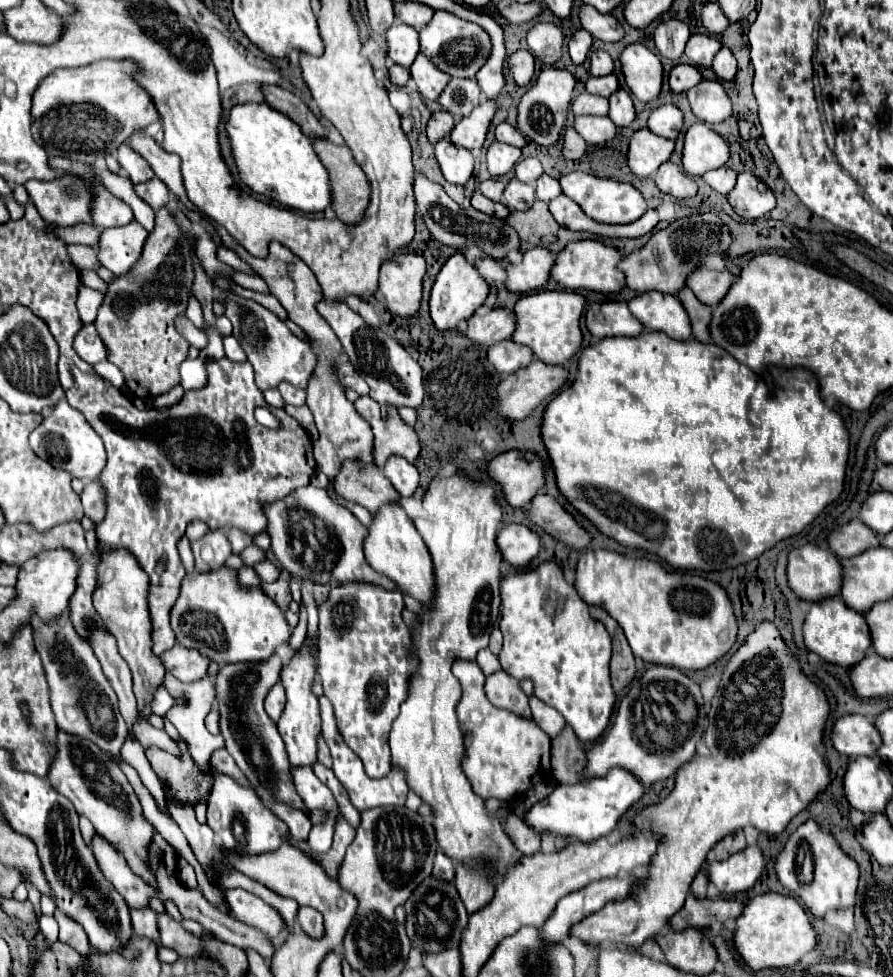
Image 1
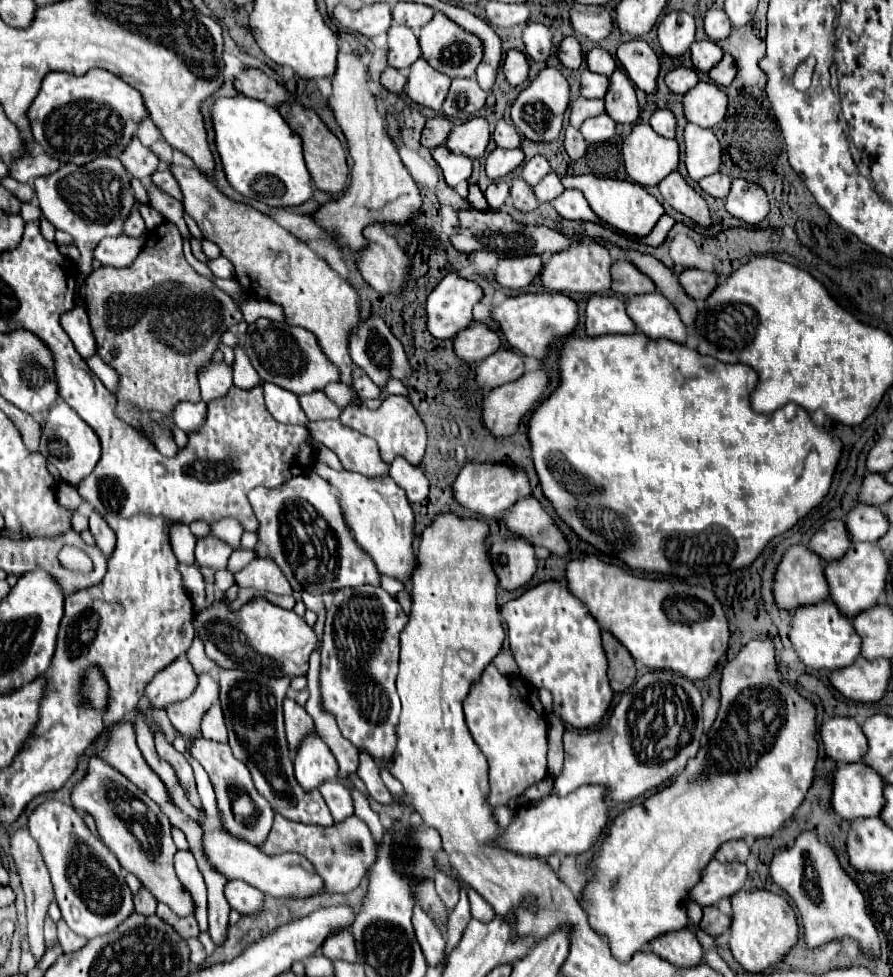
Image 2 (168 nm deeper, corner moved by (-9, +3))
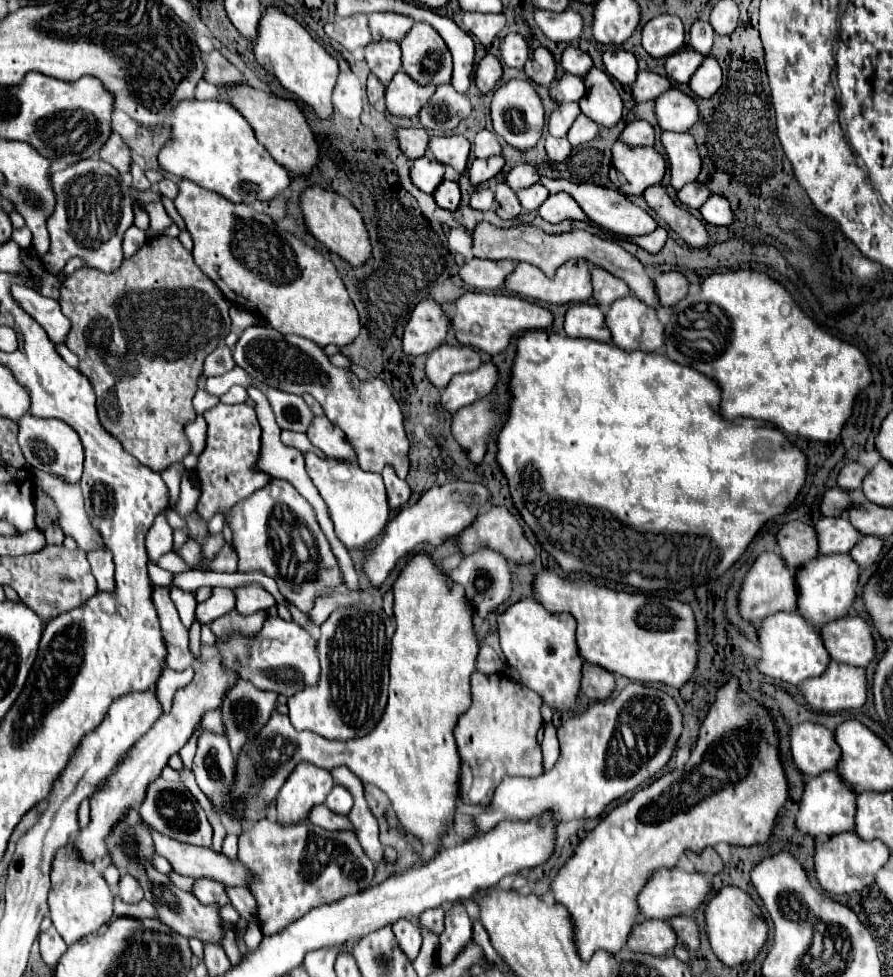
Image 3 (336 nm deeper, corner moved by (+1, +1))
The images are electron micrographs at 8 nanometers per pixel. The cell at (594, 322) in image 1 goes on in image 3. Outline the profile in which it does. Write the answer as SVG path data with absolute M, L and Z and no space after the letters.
M579 303L569 307L565 313L563 329L569 337L585 337L601 343L611 343L609 329L605 327L605 315L597 305Z

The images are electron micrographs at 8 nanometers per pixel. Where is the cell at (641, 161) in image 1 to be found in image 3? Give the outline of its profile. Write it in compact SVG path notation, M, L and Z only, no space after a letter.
M613 145L609 179L623 195L641 195L647 187L657 185L665 175L665 161L653 147Z

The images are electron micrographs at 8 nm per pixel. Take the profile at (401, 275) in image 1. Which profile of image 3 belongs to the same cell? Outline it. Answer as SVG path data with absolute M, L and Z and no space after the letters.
M311 185L305 187L299 195L299 209L303 213L307 231L321 241L329 251L337 253L341 259L345 259L351 265L361 265L365 263L365 259L369 259L371 255L371 247L369 247L369 237L365 231L365 225L361 221L359 211L351 205L349 199L345 199L343 195L323 189L321 185Z

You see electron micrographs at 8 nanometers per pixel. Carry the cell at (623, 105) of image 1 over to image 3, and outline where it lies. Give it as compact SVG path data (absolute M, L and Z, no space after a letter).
M591 67L589 73L583 75L585 95L579 101L581 113L593 119L597 125L613 127L621 119L623 101L613 87L609 75L601 69Z

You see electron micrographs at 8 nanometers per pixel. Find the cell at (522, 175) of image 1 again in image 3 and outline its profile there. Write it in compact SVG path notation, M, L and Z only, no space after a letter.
M519 163L519 165L515 165L509 173L507 173L507 177L505 177L505 183L513 189L513 191L519 191L519 189L523 189L523 187L531 187L533 183L537 183L539 181L539 173L537 173L537 169L533 167L533 165L529 165L529 163Z

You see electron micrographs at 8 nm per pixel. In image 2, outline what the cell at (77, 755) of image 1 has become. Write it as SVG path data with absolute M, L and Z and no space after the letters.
M89 757L85 777L77 781L71 791L71 803L93 815L101 841L115 853L123 869L139 877L157 901L167 903L181 917L193 913L193 899L183 889L173 869L173 855L177 847L171 839L171 823L163 813L159 813L155 801L151 801L135 783L123 777L123 773L107 761L101 757Z

